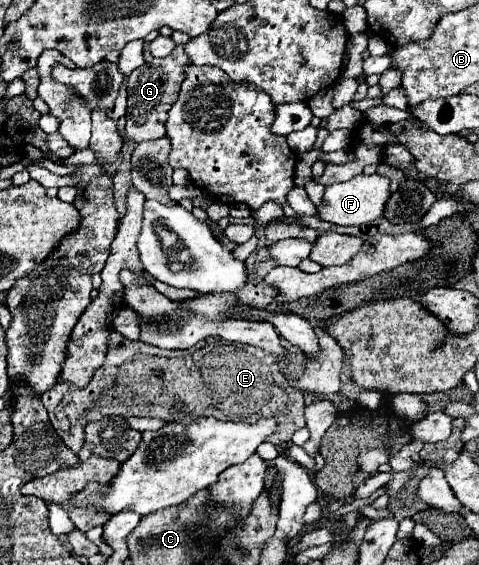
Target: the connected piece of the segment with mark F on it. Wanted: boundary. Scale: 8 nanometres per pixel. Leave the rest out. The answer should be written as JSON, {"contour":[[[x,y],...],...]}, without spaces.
{"contour":[[[378,173],[374,175],[356,175],[350,181],[340,181],[330,187],[326,187],[324,197],[322,197],[322,207],[318,209],[318,217],[322,221],[330,221],[336,225],[364,225],[370,221],[376,221],[382,217],[386,209],[386,201],[390,197],[390,179],[382,177]]]}

